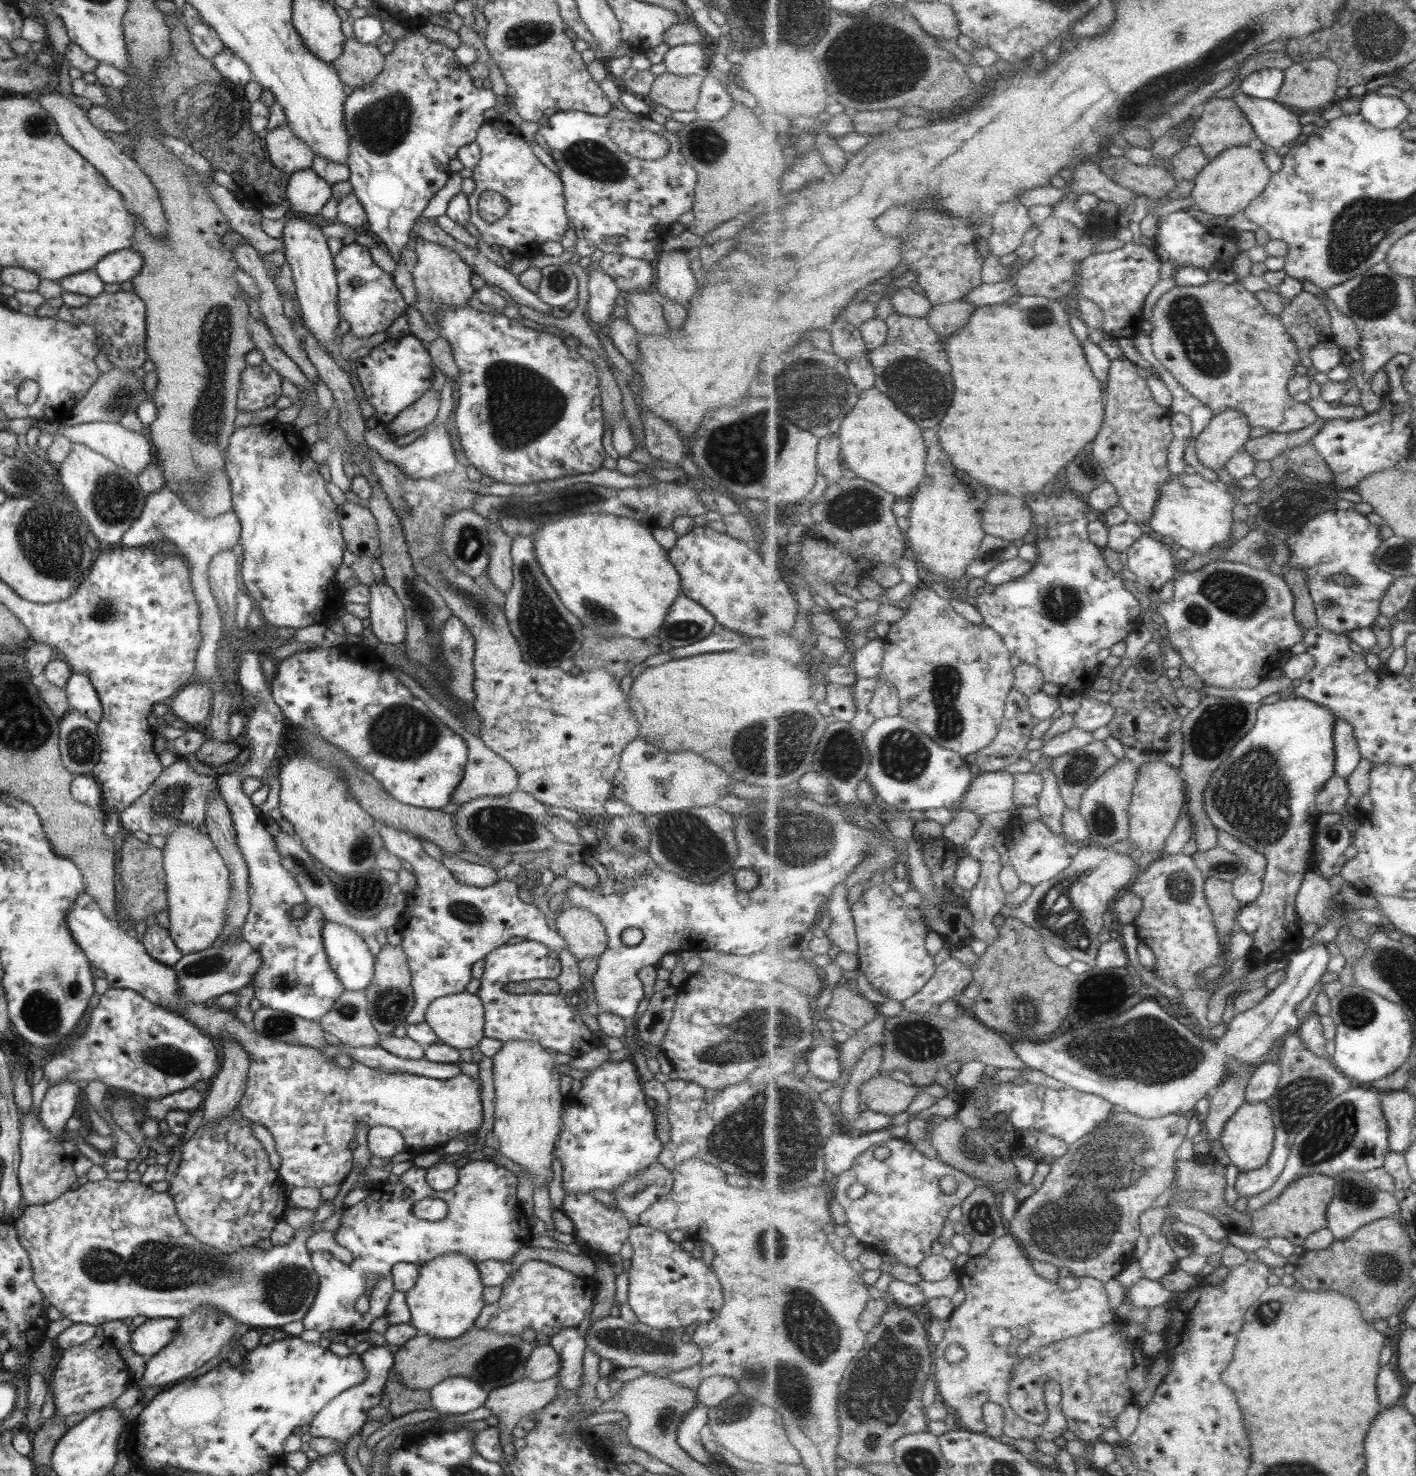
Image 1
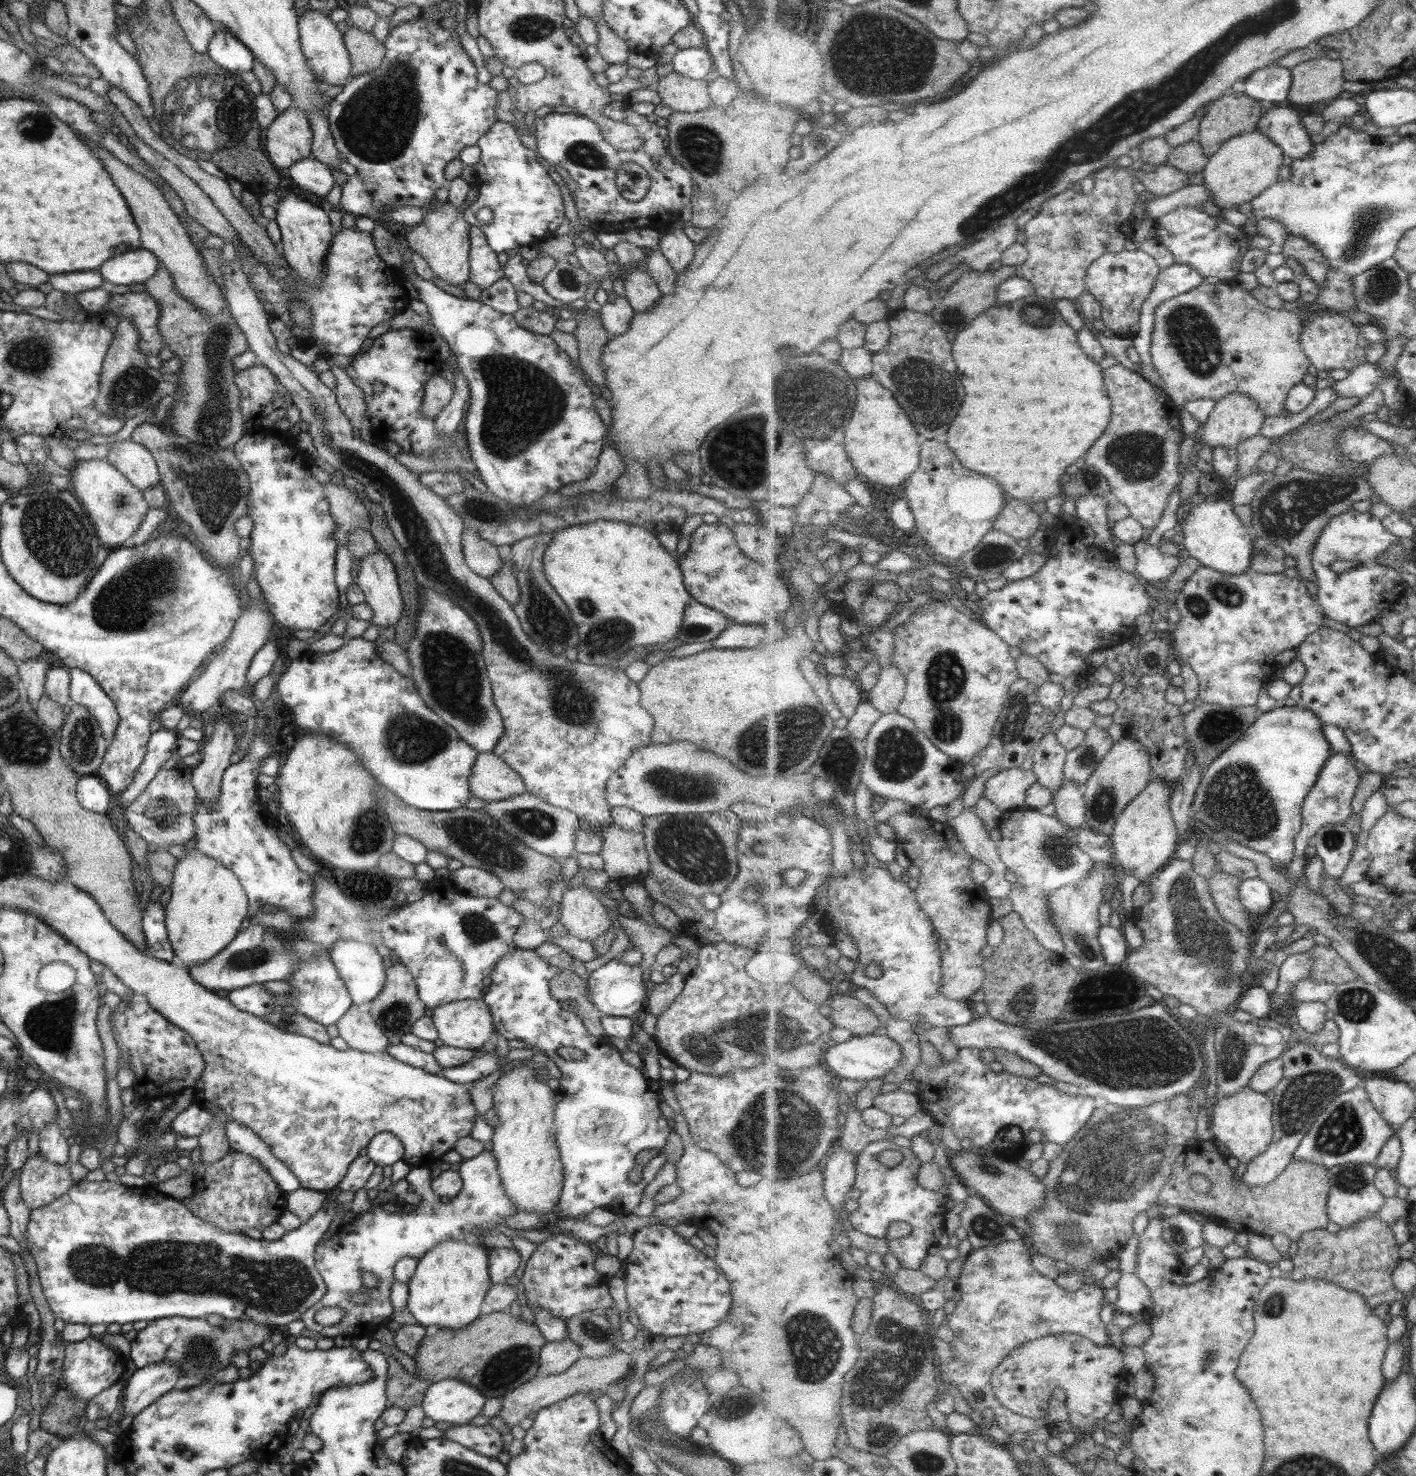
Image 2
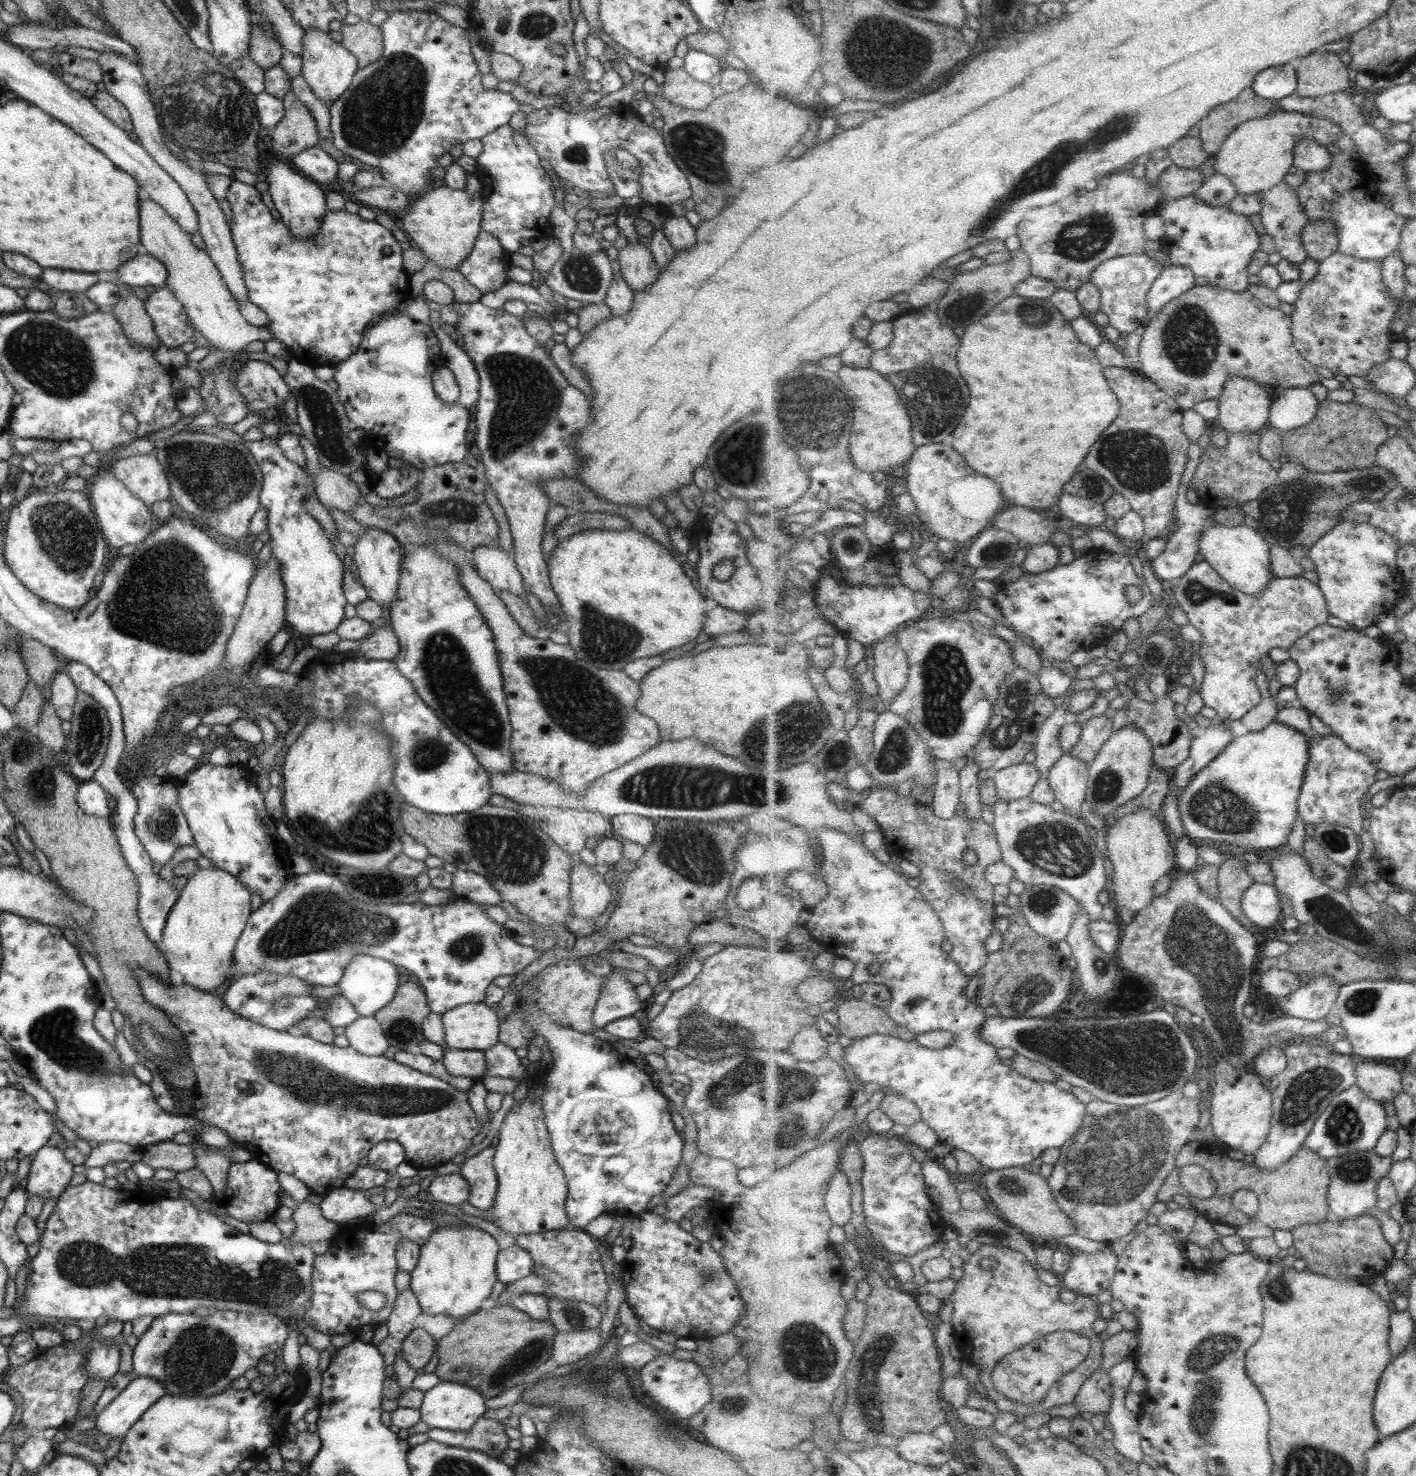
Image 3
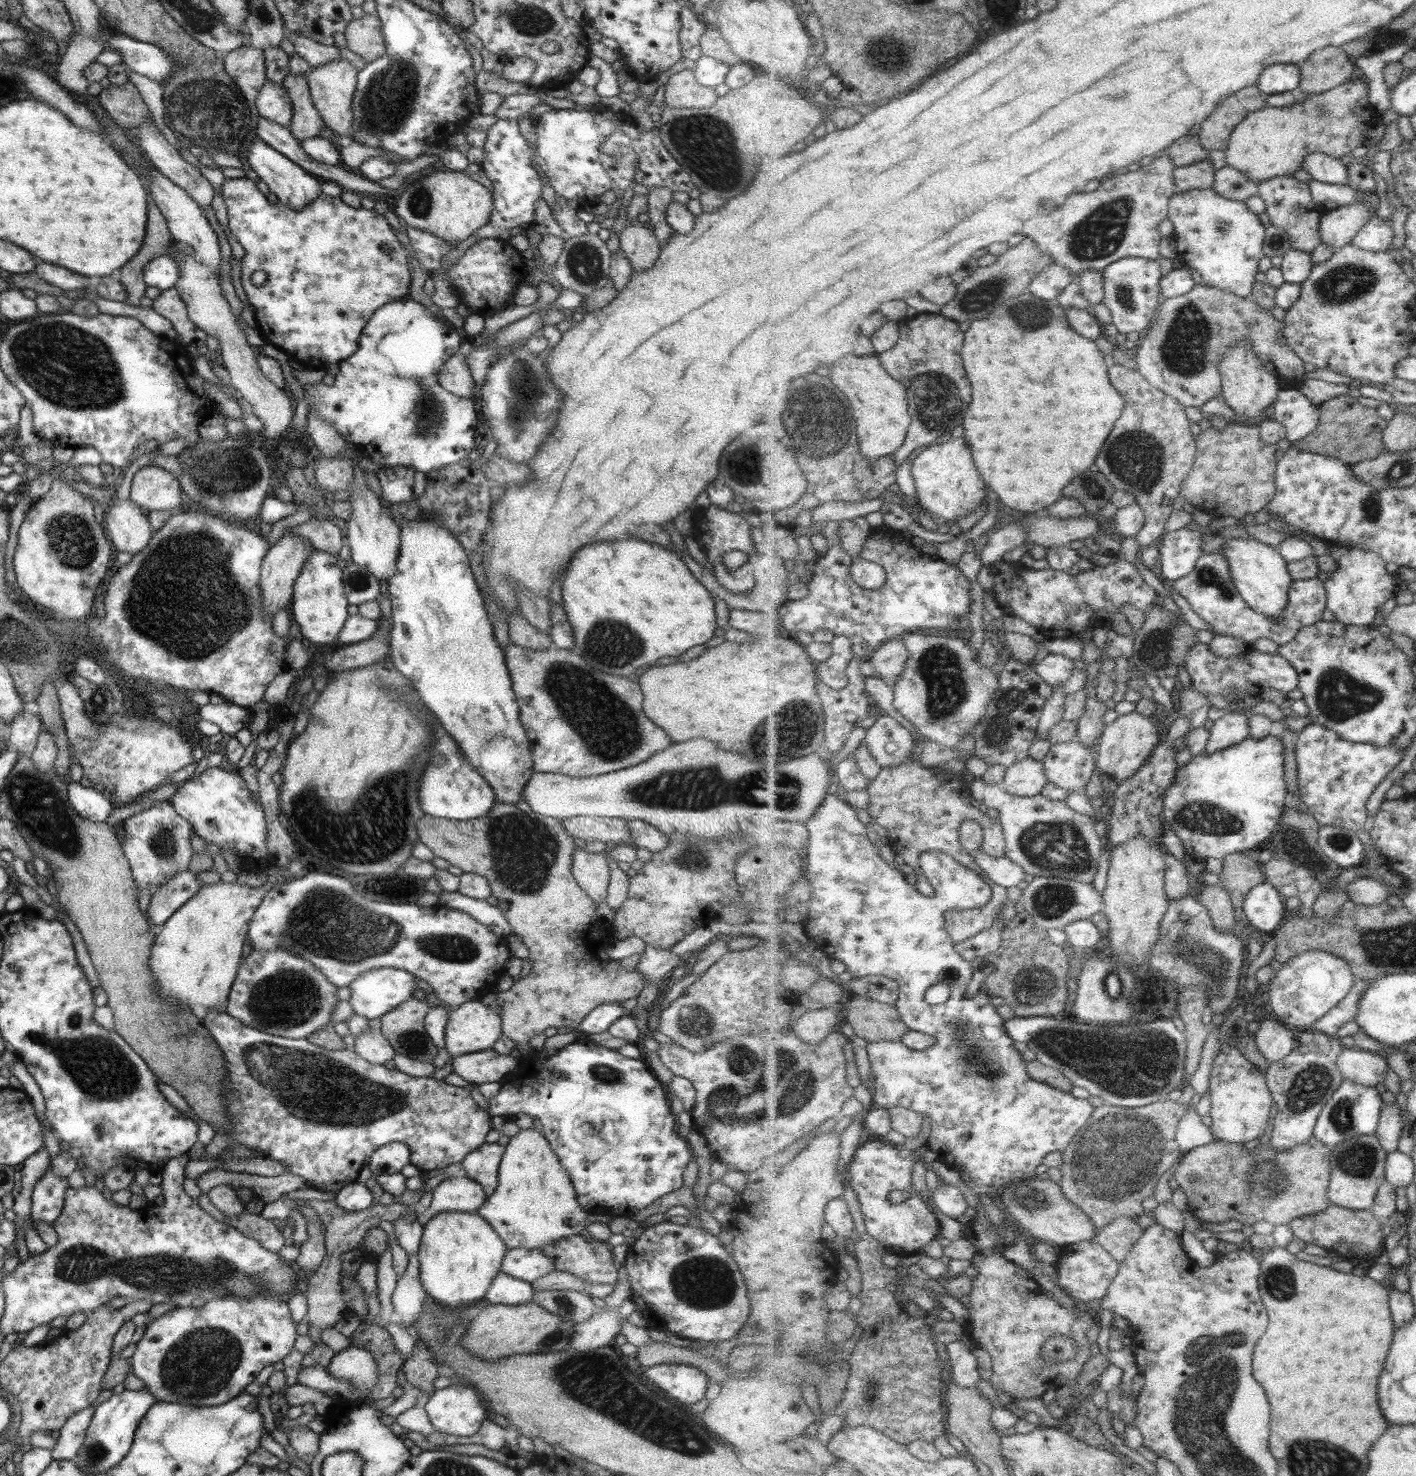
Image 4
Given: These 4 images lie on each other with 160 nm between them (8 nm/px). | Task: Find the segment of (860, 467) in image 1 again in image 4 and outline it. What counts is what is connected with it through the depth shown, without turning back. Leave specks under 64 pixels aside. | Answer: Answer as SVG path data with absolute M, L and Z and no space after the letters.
M854 353L841 357L831 367L831 378L845 392L852 404L860 449L867 459L878 460L895 454L908 438L912 414L908 390L902 382L885 370L877 354L859 356Z

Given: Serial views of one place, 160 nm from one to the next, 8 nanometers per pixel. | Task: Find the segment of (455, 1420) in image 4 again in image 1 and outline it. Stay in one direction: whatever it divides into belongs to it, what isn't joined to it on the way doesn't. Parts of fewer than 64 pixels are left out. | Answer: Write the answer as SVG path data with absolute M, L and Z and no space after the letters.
M465 1377L444 1378L429 1389L429 1409L447 1415L471 1412L485 1402L488 1392Z

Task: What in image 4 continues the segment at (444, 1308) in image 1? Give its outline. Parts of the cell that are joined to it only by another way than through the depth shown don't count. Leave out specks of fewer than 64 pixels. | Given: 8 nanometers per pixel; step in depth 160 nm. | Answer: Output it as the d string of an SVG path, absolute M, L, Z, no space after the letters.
M444 1211L431 1217L422 1227L416 1257L419 1263L418 1280L426 1296L450 1308L460 1308L483 1300L491 1281L500 1272L503 1255L508 1249L491 1226L474 1213Z

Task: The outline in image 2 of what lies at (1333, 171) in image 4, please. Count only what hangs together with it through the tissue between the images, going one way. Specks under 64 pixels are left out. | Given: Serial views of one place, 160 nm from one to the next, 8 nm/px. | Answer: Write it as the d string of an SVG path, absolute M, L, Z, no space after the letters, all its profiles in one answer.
M1267 106L1257 129L1270 136L1291 159L1306 159L1315 150L1315 144L1302 125L1302 115L1291 107Z

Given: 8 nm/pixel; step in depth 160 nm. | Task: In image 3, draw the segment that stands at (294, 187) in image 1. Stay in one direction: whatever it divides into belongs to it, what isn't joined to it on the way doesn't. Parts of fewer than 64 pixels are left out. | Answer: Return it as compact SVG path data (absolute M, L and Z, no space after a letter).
M317 146L294 154L289 162L293 164L299 174L307 177L313 183L327 185L337 181L337 163Z

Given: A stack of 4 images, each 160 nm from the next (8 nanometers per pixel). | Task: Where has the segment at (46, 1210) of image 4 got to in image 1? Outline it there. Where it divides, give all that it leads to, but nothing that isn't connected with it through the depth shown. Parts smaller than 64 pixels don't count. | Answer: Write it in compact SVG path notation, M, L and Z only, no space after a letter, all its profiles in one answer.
M59 1081L49 1085L40 1104L38 1119L53 1138L63 1133L66 1120L73 1114L79 1086L74 1081Z

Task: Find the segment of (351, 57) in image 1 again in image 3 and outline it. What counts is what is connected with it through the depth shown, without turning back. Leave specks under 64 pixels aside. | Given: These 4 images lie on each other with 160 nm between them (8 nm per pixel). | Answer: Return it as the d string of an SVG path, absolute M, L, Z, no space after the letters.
M367 20L350 25L343 24L339 31L339 43L356 58L358 69L369 66L382 55L381 29Z

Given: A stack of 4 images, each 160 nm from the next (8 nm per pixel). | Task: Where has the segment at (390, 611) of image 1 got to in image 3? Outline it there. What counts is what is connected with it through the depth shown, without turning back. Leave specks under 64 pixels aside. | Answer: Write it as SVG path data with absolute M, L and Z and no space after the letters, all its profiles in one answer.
M363 526L364 530L358 536L354 544L351 569L358 573L358 580L365 588L368 599L372 600L381 608L391 606L396 597L398 580L400 575L400 561L402 560L402 550L395 537L390 532L385 532L380 528Z

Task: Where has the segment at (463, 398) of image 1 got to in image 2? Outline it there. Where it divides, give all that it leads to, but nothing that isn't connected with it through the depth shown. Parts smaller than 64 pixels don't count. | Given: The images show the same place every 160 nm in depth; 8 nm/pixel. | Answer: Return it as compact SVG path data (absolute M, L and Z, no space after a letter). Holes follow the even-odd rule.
M418 16L412 21L399 23L390 29L382 45L384 46L384 57L382 58L380 65L371 72L356 76L355 78L349 78L345 84L343 84L341 91L328 101L326 113L328 118L328 129L333 137L334 145L338 150L339 156L355 169L357 177L361 179L361 185L365 187L365 193L369 193L369 197L371 197L371 201L373 201L374 220L376 223L388 227L396 234L398 224L389 220L383 213L389 211L389 209L393 209L393 207L399 206L413 206L427 209L432 205L435 192L441 188L443 182L445 182L445 178L443 178L443 169L447 162L453 160L453 158L458 158L459 151L462 148L475 145L477 139L482 134L485 134L485 131L491 124L497 121L495 118L495 105L498 92L489 88L489 85L481 84L475 79L475 67L473 67L471 59L469 59L459 44L456 29L447 31L446 29L439 27L437 21L421 19L421 17ZM401 261L399 271L417 291L416 300L427 307L433 332L441 335L452 354L452 361L465 379L469 398L465 409L465 438L470 461L482 478L487 492L501 498L511 507L530 505L561 486L585 480L595 465L604 445L605 427L593 406L593 394L584 373L548 335L522 329L513 316L495 312L476 300L455 297L426 281Z

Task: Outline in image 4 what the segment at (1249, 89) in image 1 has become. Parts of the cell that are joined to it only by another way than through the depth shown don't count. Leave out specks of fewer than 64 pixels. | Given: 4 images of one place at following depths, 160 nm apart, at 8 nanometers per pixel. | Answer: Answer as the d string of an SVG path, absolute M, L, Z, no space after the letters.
M1277 64L1265 69L1256 85L1268 95L1279 94L1299 89L1301 79L1299 64Z

